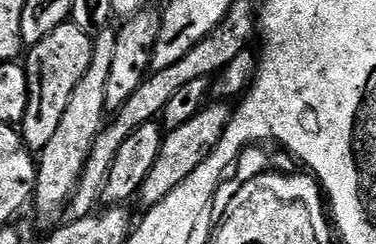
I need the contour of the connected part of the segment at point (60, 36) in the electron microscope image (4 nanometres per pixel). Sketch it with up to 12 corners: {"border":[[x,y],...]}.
{"border":[[70,20],[27,51],[24,145],[50,144],[90,68]]}

